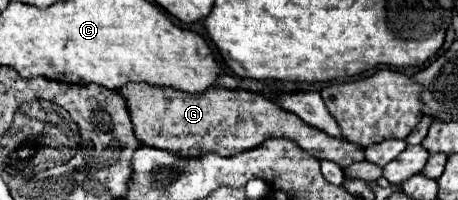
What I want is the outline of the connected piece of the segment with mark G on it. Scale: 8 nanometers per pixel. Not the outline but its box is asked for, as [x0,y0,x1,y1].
[119,82,365,170]

